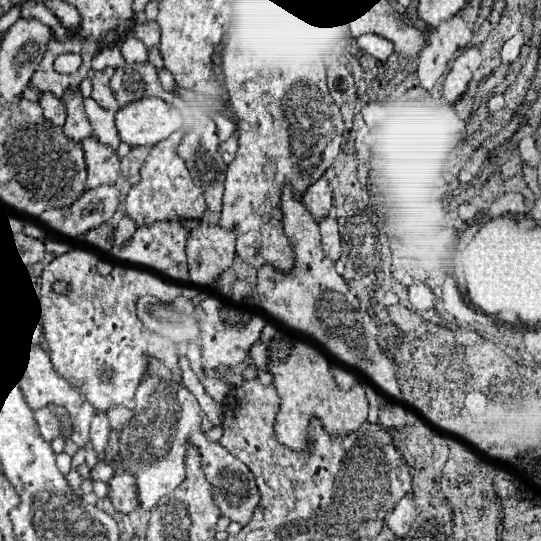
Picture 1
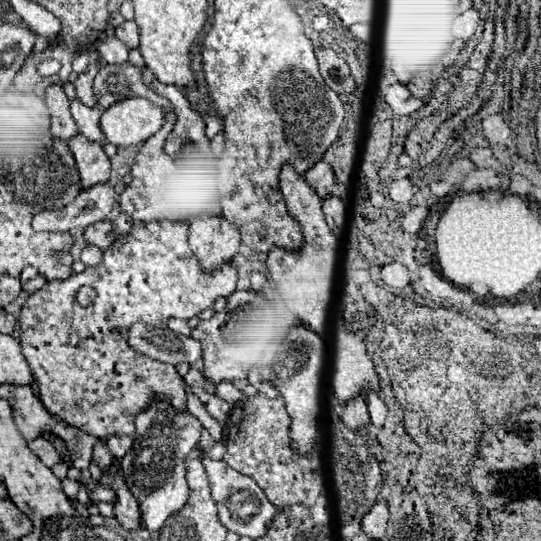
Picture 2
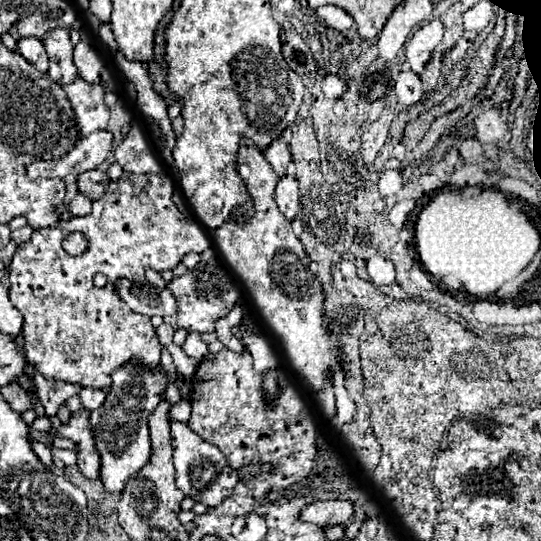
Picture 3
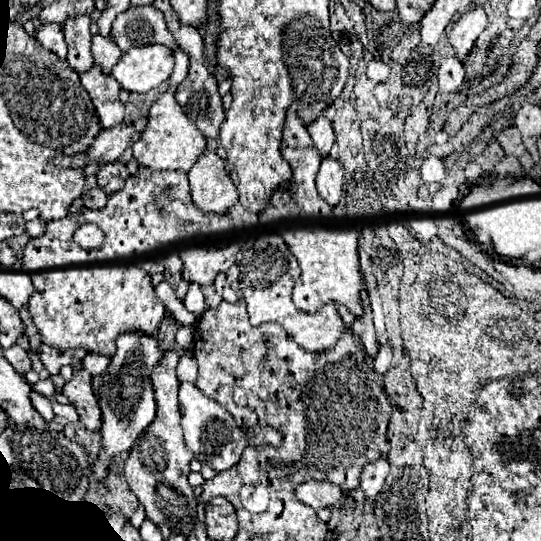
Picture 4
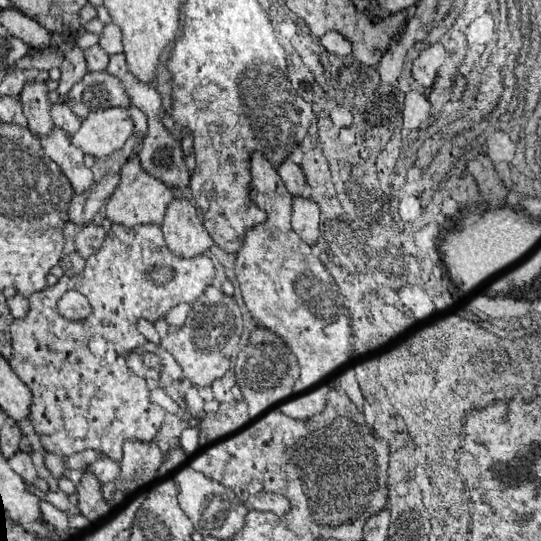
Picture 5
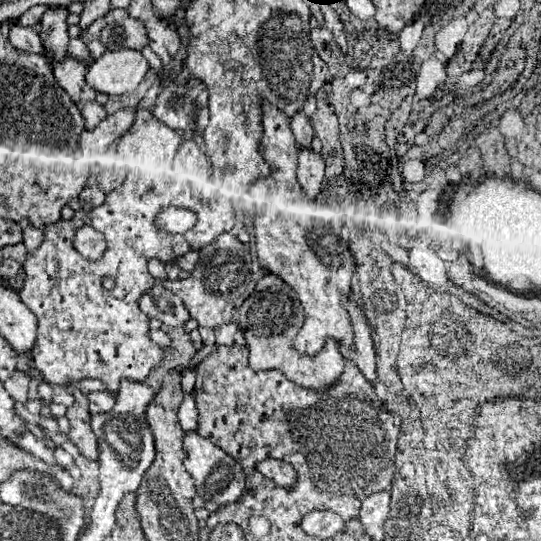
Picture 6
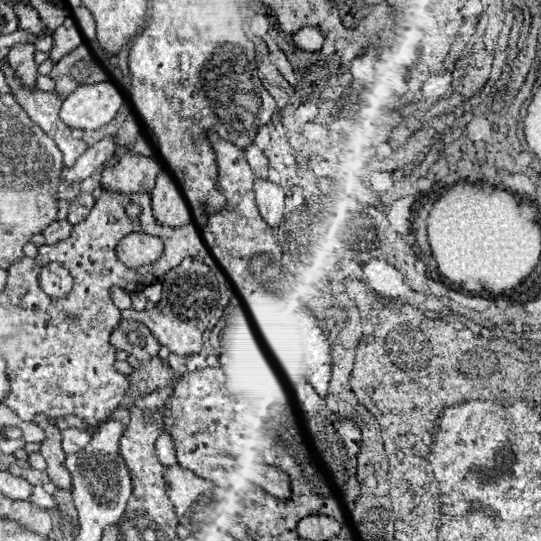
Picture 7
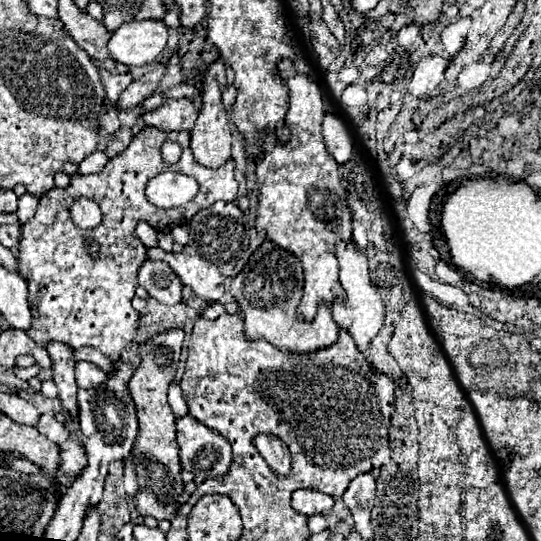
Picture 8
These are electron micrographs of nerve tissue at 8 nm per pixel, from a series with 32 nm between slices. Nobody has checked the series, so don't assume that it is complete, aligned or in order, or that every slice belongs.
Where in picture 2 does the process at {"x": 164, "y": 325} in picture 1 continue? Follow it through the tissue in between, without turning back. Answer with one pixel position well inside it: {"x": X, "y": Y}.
{"x": 164, "y": 345}

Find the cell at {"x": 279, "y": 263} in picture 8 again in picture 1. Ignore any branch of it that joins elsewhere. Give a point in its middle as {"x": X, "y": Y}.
{"x": 296, "y": 355}

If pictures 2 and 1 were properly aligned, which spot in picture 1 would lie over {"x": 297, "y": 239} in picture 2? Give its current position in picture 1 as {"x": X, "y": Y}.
{"x": 288, "y": 256}

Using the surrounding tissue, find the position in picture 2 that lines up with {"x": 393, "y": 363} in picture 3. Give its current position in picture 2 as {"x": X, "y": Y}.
{"x": 417, "y": 367}

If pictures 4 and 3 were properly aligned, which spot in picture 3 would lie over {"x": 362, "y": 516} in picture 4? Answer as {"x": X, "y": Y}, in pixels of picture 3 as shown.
{"x": 376, "y": 531}

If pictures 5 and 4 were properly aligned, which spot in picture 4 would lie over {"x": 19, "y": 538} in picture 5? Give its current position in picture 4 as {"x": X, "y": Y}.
{"x": 2, "y": 418}

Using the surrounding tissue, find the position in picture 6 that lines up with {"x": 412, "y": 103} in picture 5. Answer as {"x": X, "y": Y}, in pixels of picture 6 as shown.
{"x": 427, "y": 71}

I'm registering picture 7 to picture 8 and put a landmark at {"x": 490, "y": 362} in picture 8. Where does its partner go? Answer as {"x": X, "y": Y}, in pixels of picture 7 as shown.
{"x": 481, "y": 371}

